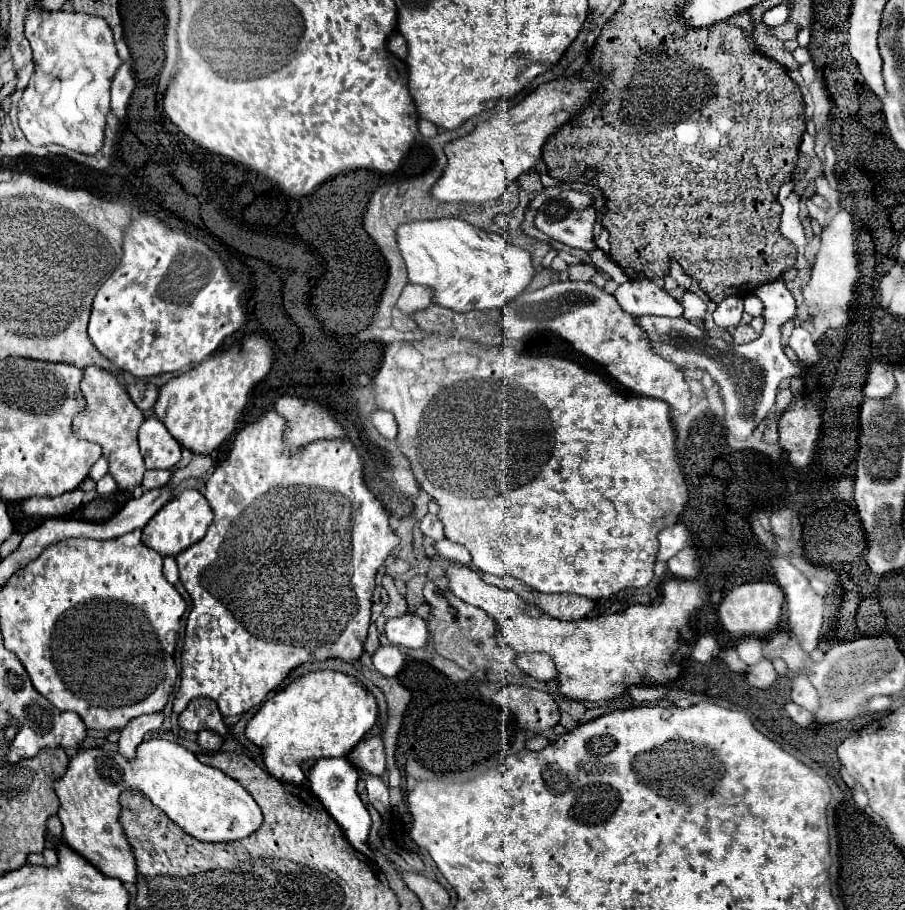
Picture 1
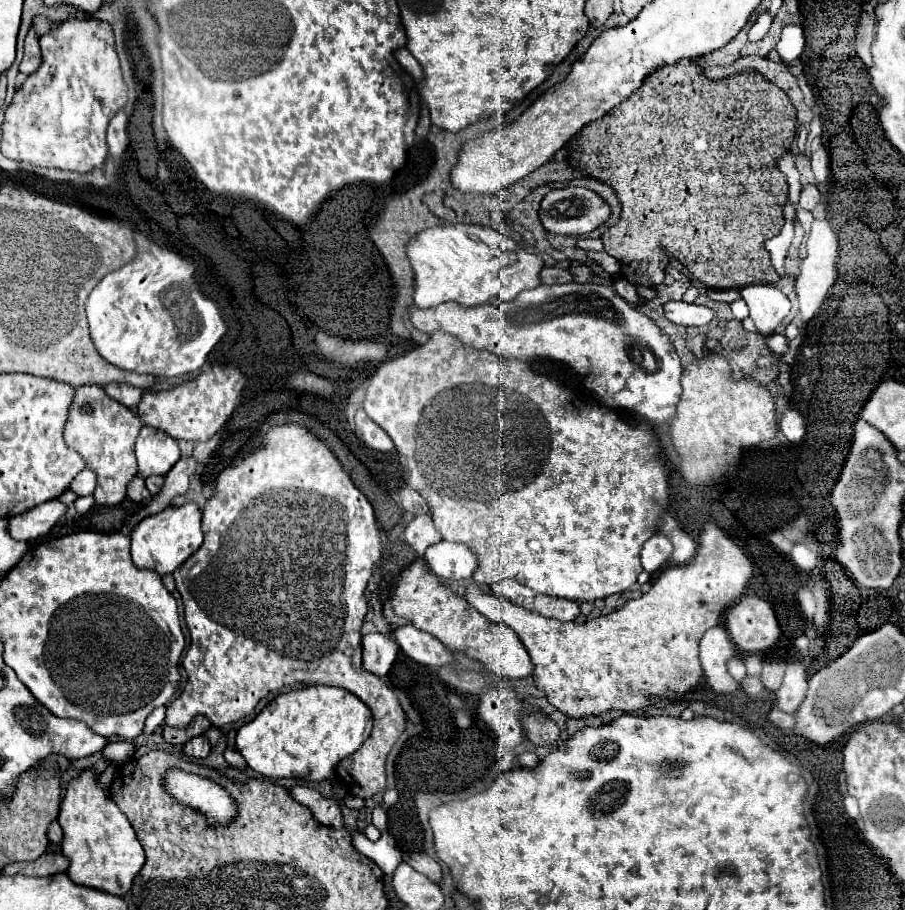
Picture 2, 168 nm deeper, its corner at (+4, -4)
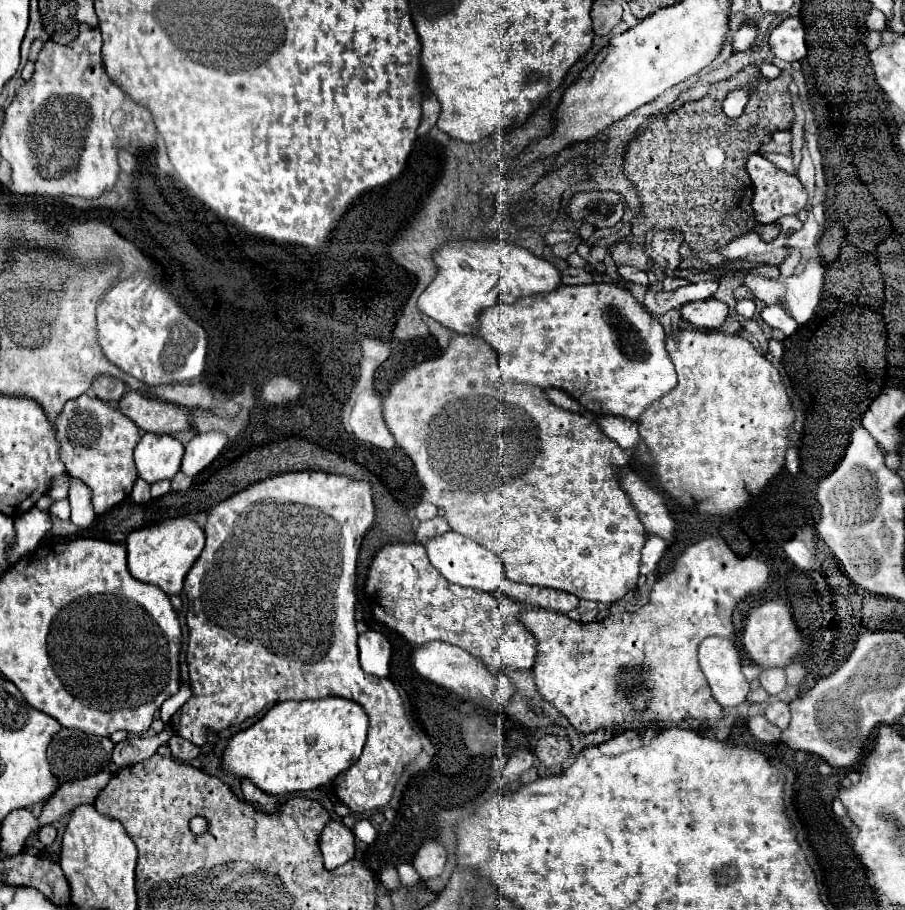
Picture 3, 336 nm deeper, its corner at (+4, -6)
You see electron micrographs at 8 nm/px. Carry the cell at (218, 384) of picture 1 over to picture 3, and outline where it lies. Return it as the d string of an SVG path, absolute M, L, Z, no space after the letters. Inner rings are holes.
M127 391L119 403L119 411L129 417L141 431L149 433L177 433L191 429L189 411L179 405L143 397L139 391Z

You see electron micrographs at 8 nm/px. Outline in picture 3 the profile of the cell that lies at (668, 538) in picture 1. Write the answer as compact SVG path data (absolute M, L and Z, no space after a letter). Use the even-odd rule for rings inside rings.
M649 535L647 541L645 541L645 547L641 549L641 575L647 575L649 571L655 569L655 565L659 563L659 559L663 557L663 551L665 551L667 543L657 537L657 535Z

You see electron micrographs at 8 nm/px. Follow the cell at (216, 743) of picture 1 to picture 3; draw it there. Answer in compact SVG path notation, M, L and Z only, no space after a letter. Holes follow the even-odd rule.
M173 735L167 745L169 745L171 755L175 759L179 759L179 761L191 761L191 759L195 759L199 755L199 747L195 747L193 743L189 743L187 739L183 739L179 735Z

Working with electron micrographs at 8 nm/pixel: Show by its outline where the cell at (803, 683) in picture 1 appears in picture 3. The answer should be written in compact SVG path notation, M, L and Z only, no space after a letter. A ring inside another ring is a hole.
M773 701L765 709L765 717L779 729L785 729L789 725L789 705L785 701Z

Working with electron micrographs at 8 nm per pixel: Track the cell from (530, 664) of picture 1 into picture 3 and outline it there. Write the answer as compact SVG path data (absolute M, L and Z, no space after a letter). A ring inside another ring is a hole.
M391 543L391 545L381 547L369 565L363 591L365 595L369 595L373 617L379 623L387 625L389 629L397 631L399 635L403 635L413 647L419 647L431 641L443 641L449 645L457 645L469 651L471 655L477 655L479 659L483 659L483 663L487 663L487 667L493 667L493 671L495 667L507 667L513 671L531 669L535 663L537 639L533 637L531 631L527 631L527 627L517 617L521 611L525 611L525 605L505 597L503 593L493 595L493 593L465 589L465 587L449 583L429 563L425 547L421 543Z

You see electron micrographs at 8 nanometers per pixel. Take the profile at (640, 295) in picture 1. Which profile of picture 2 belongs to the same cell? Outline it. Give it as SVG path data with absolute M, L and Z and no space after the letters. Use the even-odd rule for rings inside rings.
M669 301L663 305L665 317L675 323L675 325L707 325L713 319L713 311L707 307L699 307L699 305L691 305L691 303L683 303L683 301Z

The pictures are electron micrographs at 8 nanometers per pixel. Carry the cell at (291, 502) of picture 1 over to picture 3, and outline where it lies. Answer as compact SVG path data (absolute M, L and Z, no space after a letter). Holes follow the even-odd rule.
M301 471L301 473L283 473L277 477L269 477L261 483L255 483L247 487L241 493L235 493L231 499L221 501L219 505L213 507L211 515L207 517L205 523L205 535L207 543L201 553L201 557L195 561L191 571L187 573L185 579L185 593L189 597L189 611L187 611L187 627L189 627L189 645L187 645L187 663L189 663L189 683L193 687L191 699L171 717L171 727L177 735L189 739L193 745L203 745L207 743L209 733L219 733L231 725L239 725L245 719L257 715L263 711L267 705L287 701L287 699L323 699L323 697L345 697L355 703L359 703L367 717L369 717L369 735L367 743L363 747L363 753L355 765L351 765L345 773L337 775L333 781L333 791L339 799L339 803L347 805L353 813L365 813L369 809L383 807L391 801L391 795L395 791L397 781L401 779L401 773L409 763L415 761L415 757L421 753L421 739L412 727L401 695L395 689L395 685L389 679L373 677L367 675L361 665L359 665L359 655L357 655L357 629L355 629L355 579L357 579L357 557L359 557L359 547L363 541L363 535L373 527L375 511L373 511L373 501L371 501L371 485L365 481L357 481L345 475L331 475L323 471Z

